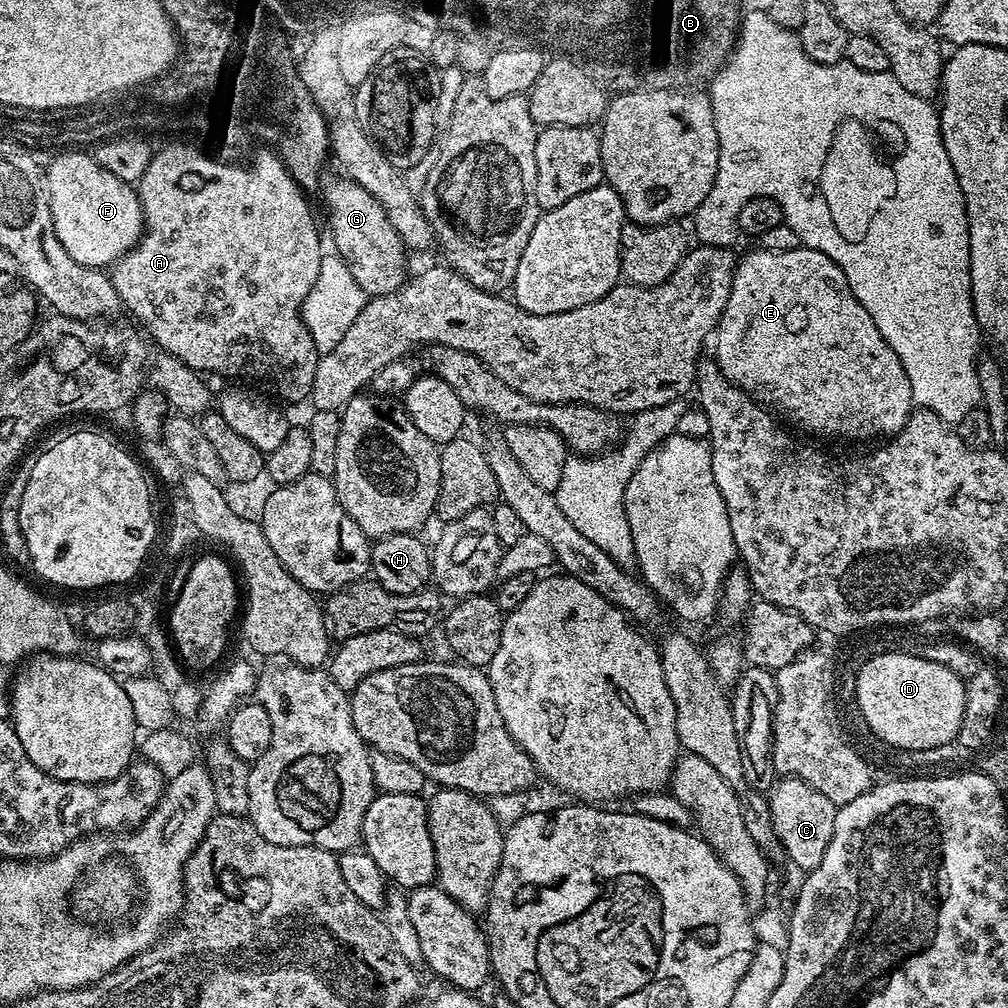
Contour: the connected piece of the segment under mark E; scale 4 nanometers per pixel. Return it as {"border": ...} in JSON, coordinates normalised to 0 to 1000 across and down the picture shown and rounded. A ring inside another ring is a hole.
{"border":[[[797,244],[788,248],[780,248],[779,250],[759,250],[757,248],[749,248],[743,254],[735,253],[733,255],[730,271],[726,277],[726,287],[724,288],[724,296],[720,300],[717,312],[714,313],[714,320],[710,323],[708,330],[708,341],[710,337],[710,350],[708,356],[713,361],[720,376],[726,381],[731,381],[743,393],[749,395],[753,400],[761,403],[763,406],[769,407],[771,410],[779,409],[784,416],[790,417],[790,421],[794,425],[799,425],[802,429],[807,429],[810,433],[830,433],[833,437],[861,437],[864,433],[877,433],[873,435],[884,435],[895,427],[895,423],[901,414],[907,408],[905,399],[905,388],[903,387],[903,375],[899,375],[899,367],[895,363],[895,359],[891,359],[891,351],[887,351],[887,347],[883,347],[883,343],[879,339],[879,335],[875,335],[875,331],[871,331],[871,323],[867,323],[867,315],[863,315],[863,312],[859,312],[859,304],[855,304],[855,300],[851,300],[851,296],[847,296],[847,292],[843,288],[843,280],[839,280],[839,272],[835,272],[835,268],[823,256],[819,256],[819,252],[815,252],[807,246],[799,246]]]}

